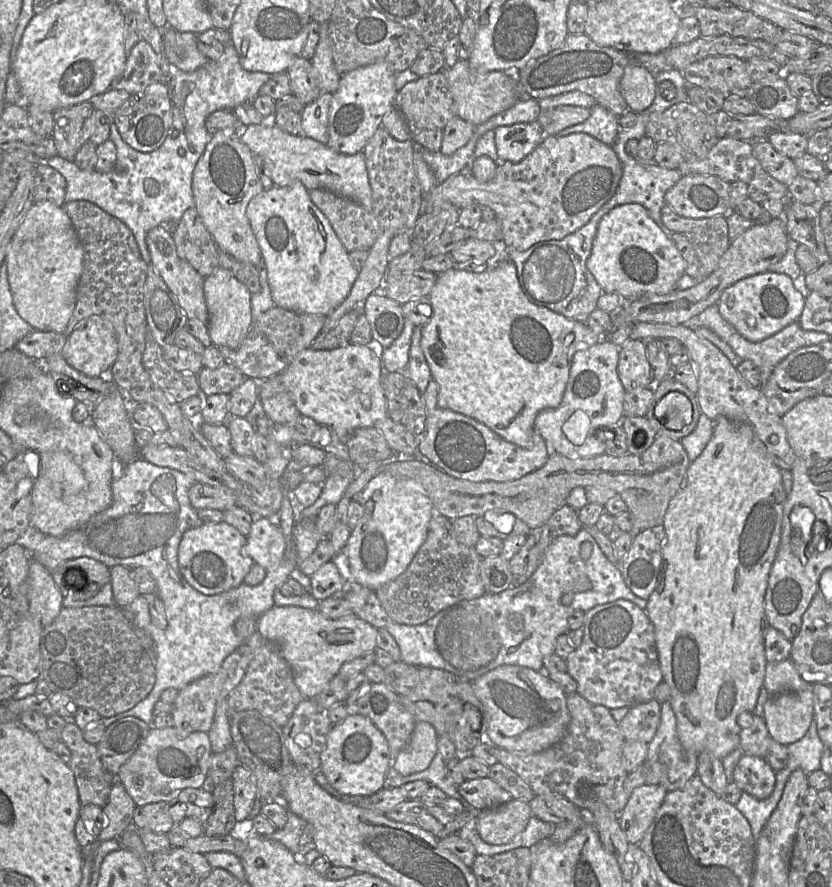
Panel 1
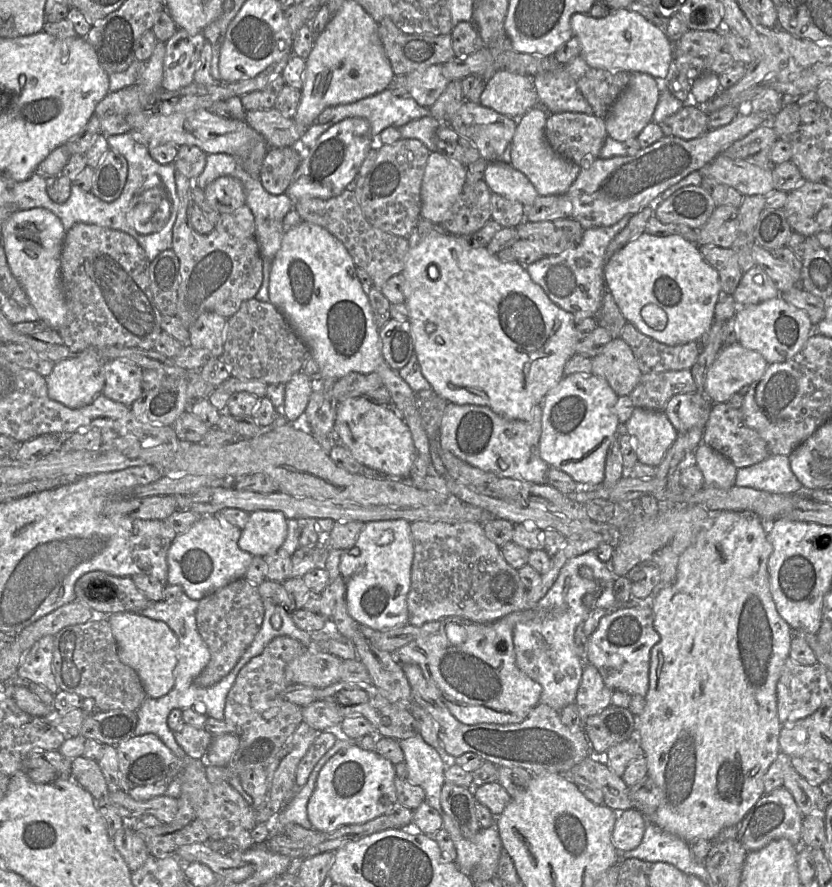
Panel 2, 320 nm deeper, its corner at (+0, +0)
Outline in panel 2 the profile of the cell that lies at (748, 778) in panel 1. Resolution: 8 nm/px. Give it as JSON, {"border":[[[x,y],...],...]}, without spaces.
{"border":[[[784,786],[760,797],[738,824],[738,840],[747,852],[757,851],[773,840],[787,839],[798,848],[801,846],[803,814],[800,812],[792,794]]]}

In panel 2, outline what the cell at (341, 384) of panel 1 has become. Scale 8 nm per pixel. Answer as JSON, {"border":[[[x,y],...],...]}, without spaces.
{"border":[[[365,396],[341,401],[337,406],[334,431],[339,442],[365,467],[384,473],[390,479],[410,477],[418,453],[408,426],[389,405],[375,404]]]}

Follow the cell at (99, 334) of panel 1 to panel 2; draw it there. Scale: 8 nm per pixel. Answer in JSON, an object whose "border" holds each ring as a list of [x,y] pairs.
{"border":[[[96,349],[56,362],[46,377],[48,396],[69,408],[90,404],[104,387],[103,363]]]}

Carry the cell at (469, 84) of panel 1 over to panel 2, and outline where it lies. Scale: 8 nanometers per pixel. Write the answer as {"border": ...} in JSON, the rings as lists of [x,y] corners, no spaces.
{"border":[[[431,65],[406,75],[411,96],[419,105],[431,107],[450,83],[442,73],[442,65]]]}

